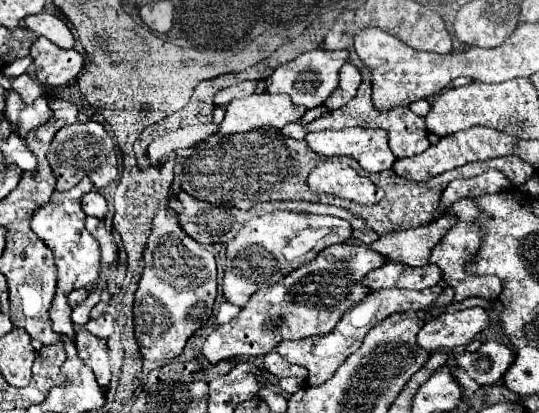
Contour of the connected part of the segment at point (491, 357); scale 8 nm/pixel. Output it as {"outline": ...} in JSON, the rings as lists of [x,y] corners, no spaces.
{"outline":[[[484,342],[480,350],[460,352],[454,356],[454,360],[480,386],[492,386],[500,380],[500,376],[504,376],[508,366],[514,362],[514,354],[506,344]]]}

